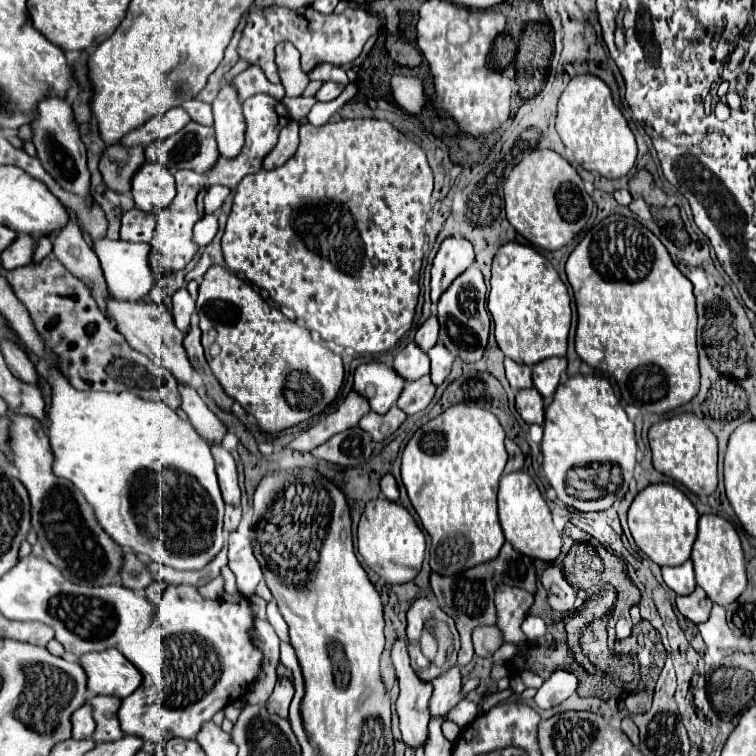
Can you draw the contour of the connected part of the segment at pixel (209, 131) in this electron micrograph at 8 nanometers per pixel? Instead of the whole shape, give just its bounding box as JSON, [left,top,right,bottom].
[164,121,218,173]

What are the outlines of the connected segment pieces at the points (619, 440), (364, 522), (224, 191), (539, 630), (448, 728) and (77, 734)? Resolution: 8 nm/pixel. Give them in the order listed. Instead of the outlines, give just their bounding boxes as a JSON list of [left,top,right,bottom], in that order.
[[542,375,638,511],[356,497,426,583],[204,185,230,214],[522,615,546,641],[442,721,462,743],[72,703,96,739]]

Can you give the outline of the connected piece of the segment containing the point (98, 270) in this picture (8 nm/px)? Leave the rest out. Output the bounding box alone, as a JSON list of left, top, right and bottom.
[52,221,108,297]

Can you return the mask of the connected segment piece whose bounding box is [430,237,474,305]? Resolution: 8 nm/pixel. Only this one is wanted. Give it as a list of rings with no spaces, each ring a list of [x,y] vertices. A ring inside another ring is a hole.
[[[448,237],[442,241],[432,263],[432,303],[436,305],[440,295],[450,287],[456,275],[464,273],[474,263],[474,247],[464,237]]]

